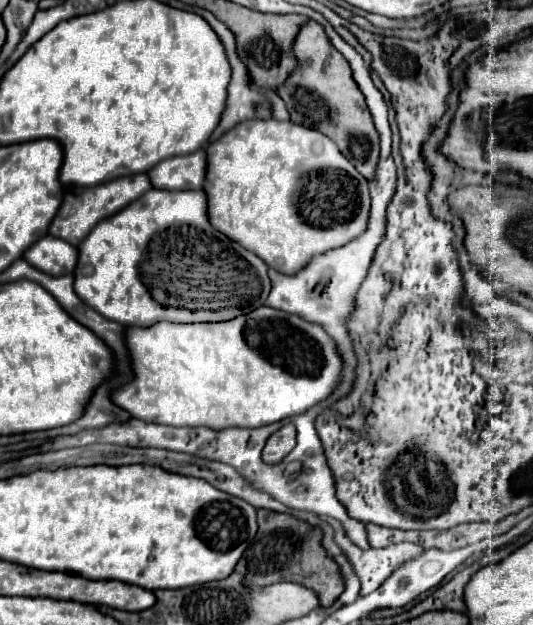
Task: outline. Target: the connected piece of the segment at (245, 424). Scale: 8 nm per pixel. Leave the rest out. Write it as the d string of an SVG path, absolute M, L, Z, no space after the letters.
M256 308L254 312L246 314L246 316L238 316L230 322L222 322L222 324L170 324L170 322L158 322L150 328L126 328L126 336L124 336L130 360L132 360L132 370L134 370L134 378L128 384L122 384L120 388L116 388L110 398L116 406L120 406L122 410L126 410L132 418L140 418L146 422L154 422L154 424L170 424L170 426L208 426L214 430L222 430L222 428L230 428L230 426L242 426L242 428L258 428L270 422L280 422L288 416L296 416L306 412L310 406L318 404L320 400L324 400L336 386L338 378L340 378L340 356L336 354L334 342L332 338L324 332L322 326L312 324L302 320L300 316L294 314L286 314L282 310L274 310L274 308Z

